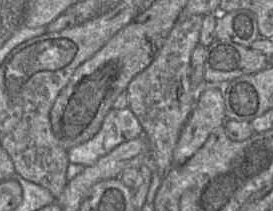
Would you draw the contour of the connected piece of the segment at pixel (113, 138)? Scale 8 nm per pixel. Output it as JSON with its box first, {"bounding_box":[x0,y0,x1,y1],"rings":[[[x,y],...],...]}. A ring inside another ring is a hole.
{"bounding_box":[68,108,143,166],"rings":[[[112,108],[92,138],[68,150],[69,162],[91,166],[118,145],[139,136],[143,136],[143,128],[131,109]]]}

